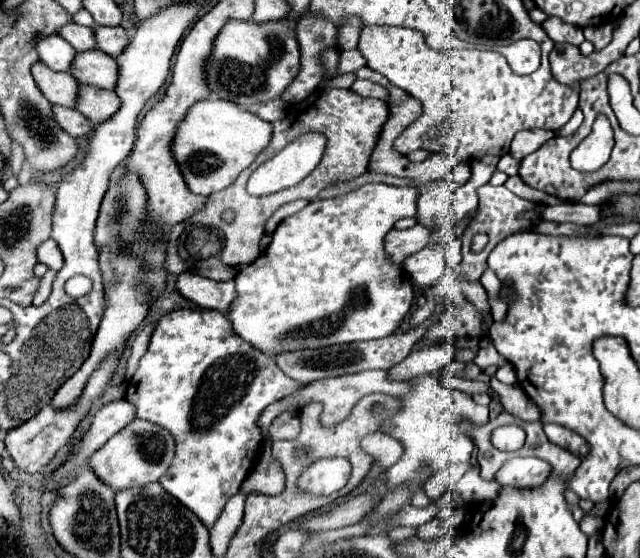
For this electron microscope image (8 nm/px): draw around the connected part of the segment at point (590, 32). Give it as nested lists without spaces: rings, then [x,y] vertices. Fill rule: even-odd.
[[[600,24],[600,26],[586,26],[584,28],[586,40],[590,40],[596,50],[604,48],[612,40],[612,32],[614,32],[612,24]]]

